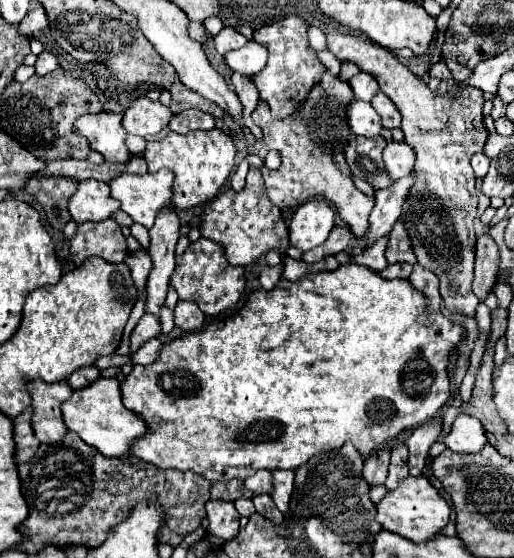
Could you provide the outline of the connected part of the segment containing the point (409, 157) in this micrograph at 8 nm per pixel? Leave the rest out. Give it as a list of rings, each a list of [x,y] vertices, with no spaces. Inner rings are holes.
[[[391,141],[383,151],[383,161],[385,161],[385,171],[389,179],[397,181],[401,177],[407,177],[413,171],[415,153],[405,141]]]

